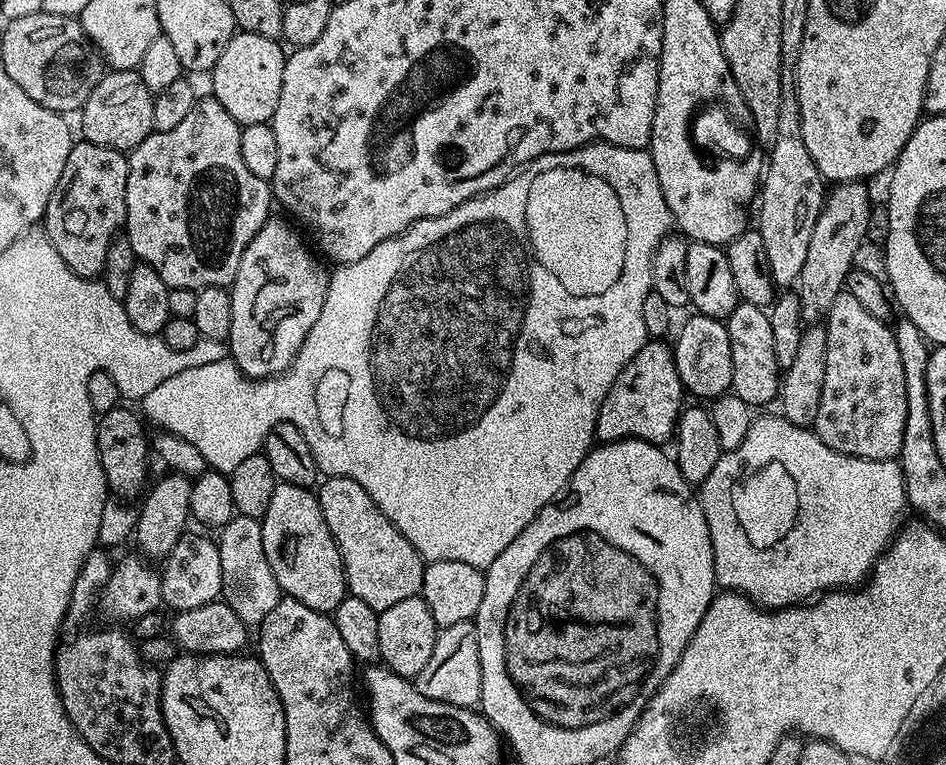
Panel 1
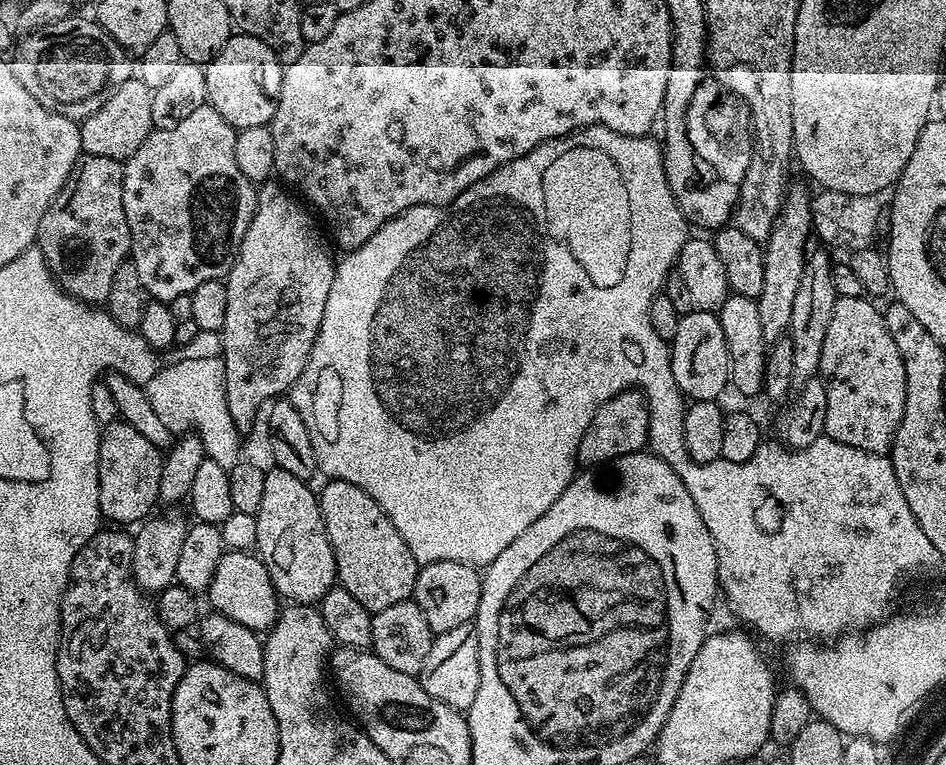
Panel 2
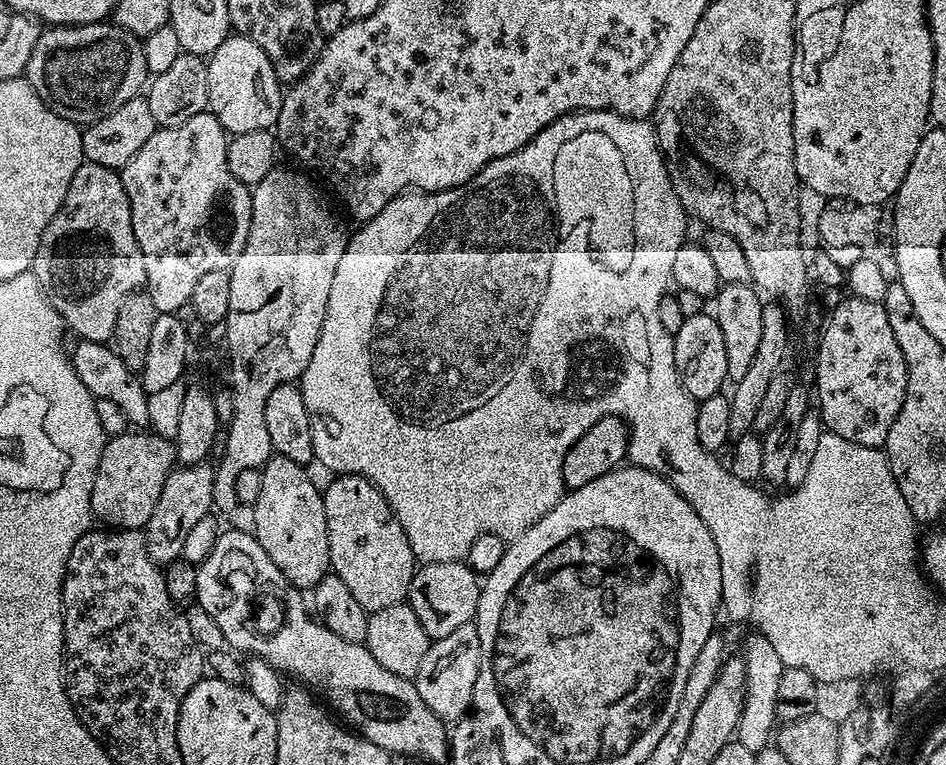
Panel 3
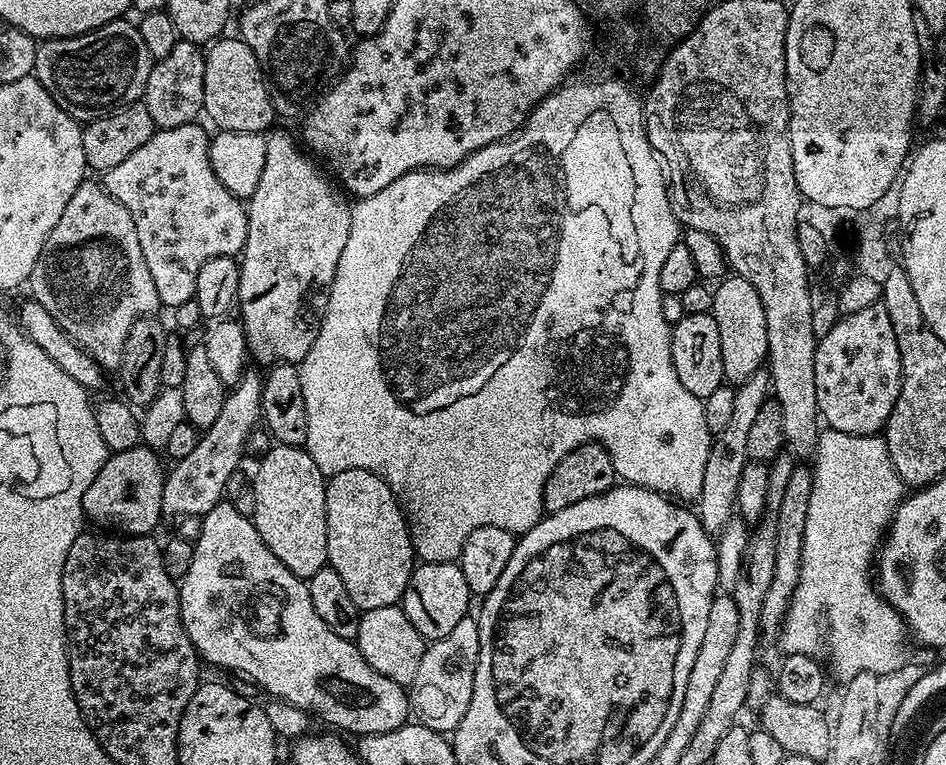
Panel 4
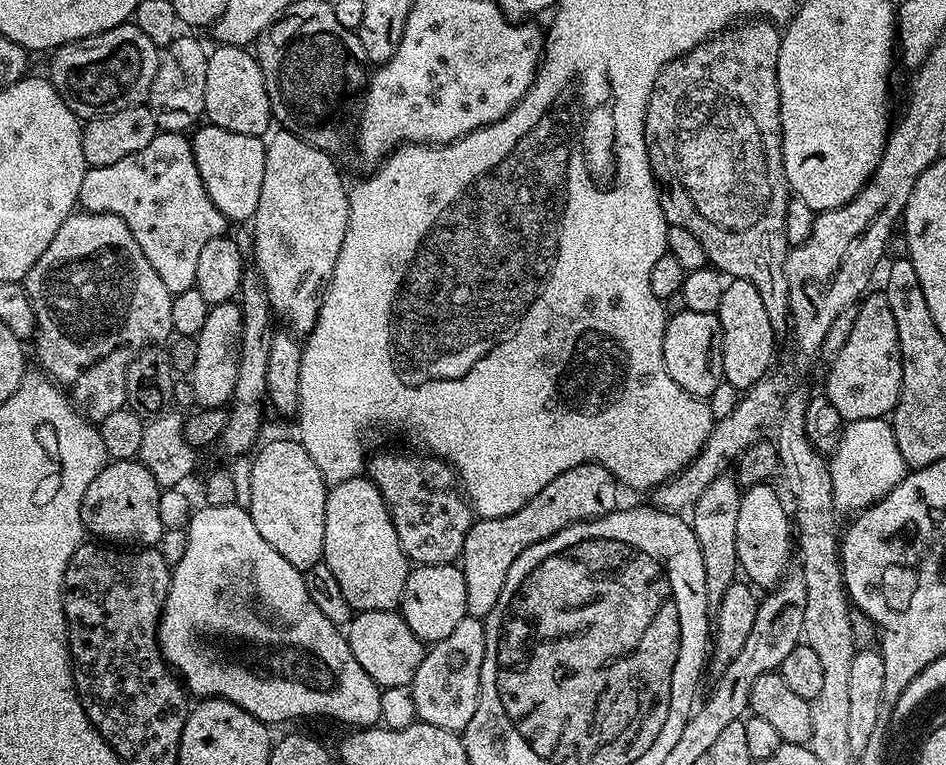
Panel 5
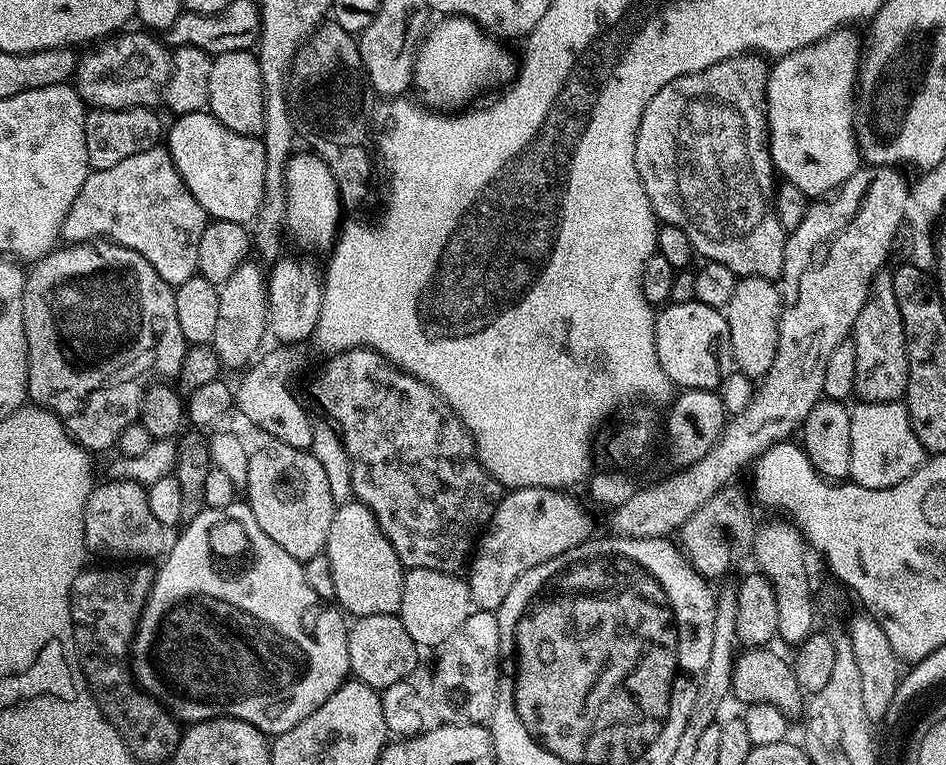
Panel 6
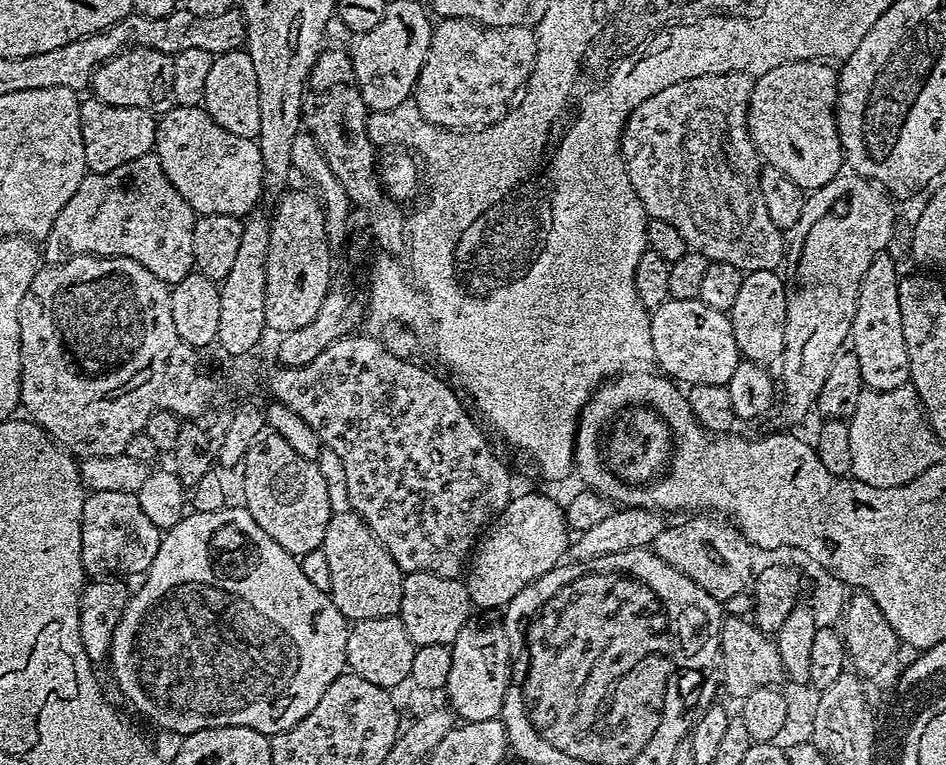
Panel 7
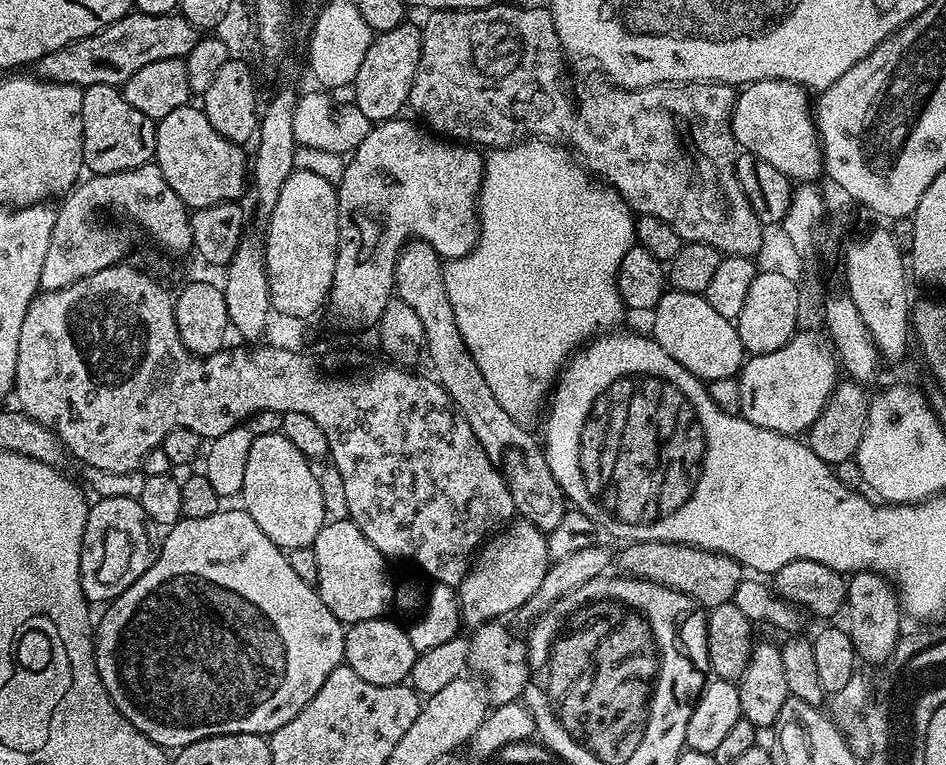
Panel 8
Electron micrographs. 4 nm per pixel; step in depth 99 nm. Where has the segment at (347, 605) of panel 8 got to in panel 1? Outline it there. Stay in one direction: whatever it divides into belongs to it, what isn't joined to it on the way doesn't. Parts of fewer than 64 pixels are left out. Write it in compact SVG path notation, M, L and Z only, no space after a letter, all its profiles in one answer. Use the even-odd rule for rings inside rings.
M330 476L321 479L318 495L322 506L322 518L330 526L330 534L335 538L338 550L342 554L344 573L348 591L353 596L362 598L366 606L376 612L390 610L397 602L405 598L414 598L424 590L425 560L410 546L410 542L378 510L378 506L354 482L354 478Z

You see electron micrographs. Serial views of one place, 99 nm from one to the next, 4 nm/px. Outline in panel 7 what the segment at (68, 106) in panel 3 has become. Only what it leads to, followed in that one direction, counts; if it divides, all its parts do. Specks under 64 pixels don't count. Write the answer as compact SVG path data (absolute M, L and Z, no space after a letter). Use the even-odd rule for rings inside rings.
M129 46L110 58L92 75L90 92L95 99L110 106L134 106L153 114L163 114L173 107L174 66L172 57L158 50Z

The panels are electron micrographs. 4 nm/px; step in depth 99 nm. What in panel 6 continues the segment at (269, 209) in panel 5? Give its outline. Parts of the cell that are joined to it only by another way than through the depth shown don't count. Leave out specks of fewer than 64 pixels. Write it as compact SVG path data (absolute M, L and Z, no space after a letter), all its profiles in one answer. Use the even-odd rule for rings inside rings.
M303 150L292 154L284 170L285 218L286 232L296 239L300 248L308 252L324 252L335 245L337 233L342 228L342 209L338 186L334 174L322 162L319 156Z

